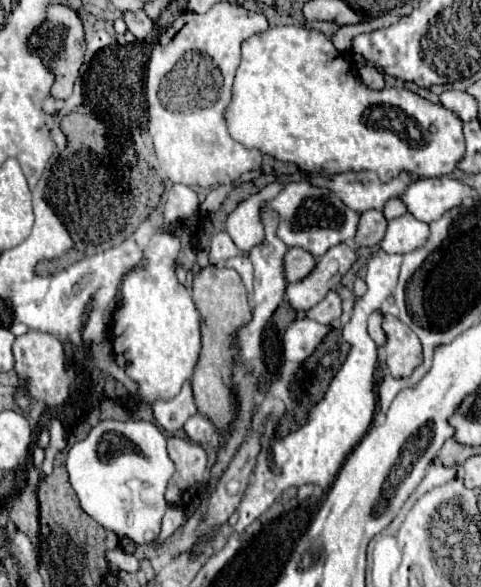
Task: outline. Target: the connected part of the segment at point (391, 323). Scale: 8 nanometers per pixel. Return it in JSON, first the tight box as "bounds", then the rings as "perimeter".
{"bounds":[383,315,423,379],"perimeter":[[[385,315],[383,329],[387,333],[387,369],[395,379],[407,379],[423,363],[419,337],[397,317]]]}

